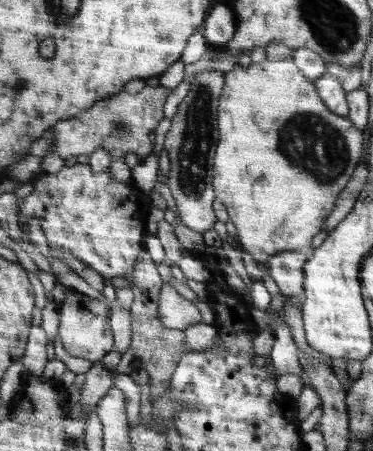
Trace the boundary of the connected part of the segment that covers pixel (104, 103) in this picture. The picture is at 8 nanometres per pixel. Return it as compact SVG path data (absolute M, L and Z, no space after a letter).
M146 85L141 91L131 95L121 90L118 94L98 99L93 106L87 108L74 118L59 122L50 127L54 142L53 153L63 160L74 155L88 155L98 149L104 149L112 157L125 158L127 153L135 153L139 160L152 154L154 143L149 138L159 122L164 118L163 109L170 94L169 88L162 85L151 87Z

